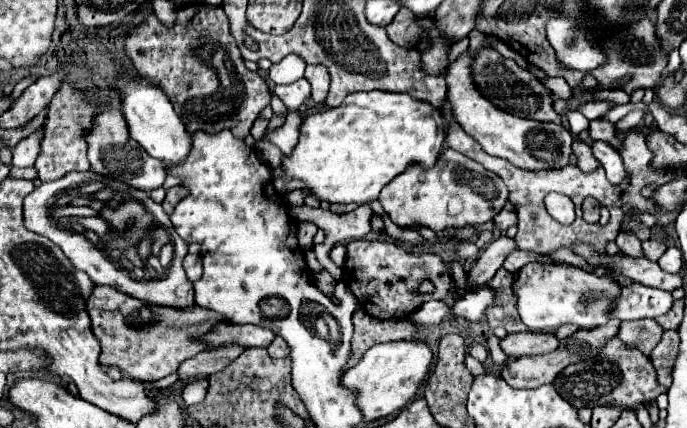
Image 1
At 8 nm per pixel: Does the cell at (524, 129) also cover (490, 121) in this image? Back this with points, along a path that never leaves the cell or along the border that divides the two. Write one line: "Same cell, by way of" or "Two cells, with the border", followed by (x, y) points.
Same cell, by way of (516, 131)

